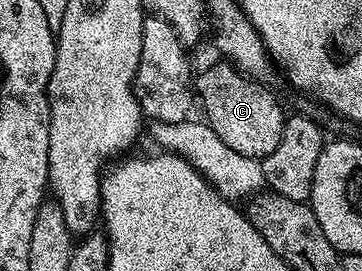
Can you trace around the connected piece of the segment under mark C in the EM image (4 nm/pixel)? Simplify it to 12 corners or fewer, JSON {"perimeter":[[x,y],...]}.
{"perimeter":[[218,60],[202,74],[212,132],[261,160],[287,115],[269,85]]}

